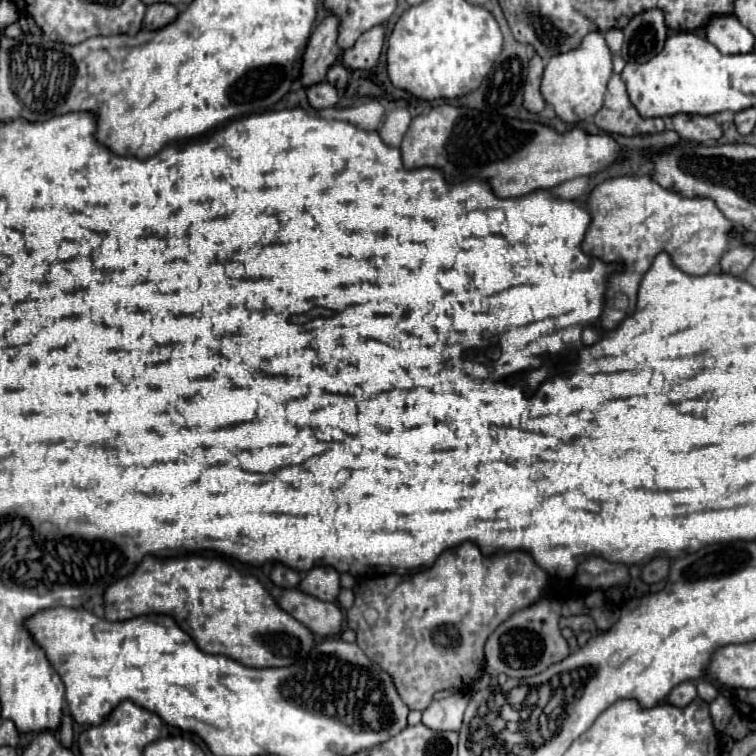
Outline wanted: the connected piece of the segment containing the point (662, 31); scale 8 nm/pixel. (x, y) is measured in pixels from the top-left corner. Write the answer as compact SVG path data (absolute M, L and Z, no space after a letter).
M650 9L632 17L624 29L622 59L626 63L646 63L664 49L668 29L660 9Z

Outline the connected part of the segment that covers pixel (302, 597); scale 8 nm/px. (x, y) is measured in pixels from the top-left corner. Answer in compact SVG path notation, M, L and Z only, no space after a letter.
M286 589L276 601L286 613L298 611L298 621L306 625L314 635L334 637L342 629L342 611L336 603L318 601L300 589Z

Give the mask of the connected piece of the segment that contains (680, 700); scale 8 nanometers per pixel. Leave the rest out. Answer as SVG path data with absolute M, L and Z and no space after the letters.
M686 681L682 685L676 685L670 695L666 697L666 703L674 707L686 707L696 699L696 685L692 681Z

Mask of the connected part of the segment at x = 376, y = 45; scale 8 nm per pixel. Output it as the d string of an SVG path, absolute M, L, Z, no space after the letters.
M378 25L358 37L354 47L342 53L340 63L346 69L372 69L378 63L384 45L384 27Z

